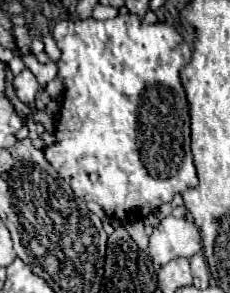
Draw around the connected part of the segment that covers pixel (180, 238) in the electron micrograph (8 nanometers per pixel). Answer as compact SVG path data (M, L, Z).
M173 215L161 219L161 223L153 229L151 237L149 237L149 255L151 259L157 263L157 265L165 265L169 263L171 259L177 259L177 257L191 257L195 253L201 251L201 237L199 237L199 229L187 221L185 217L183 219L175 219Z

